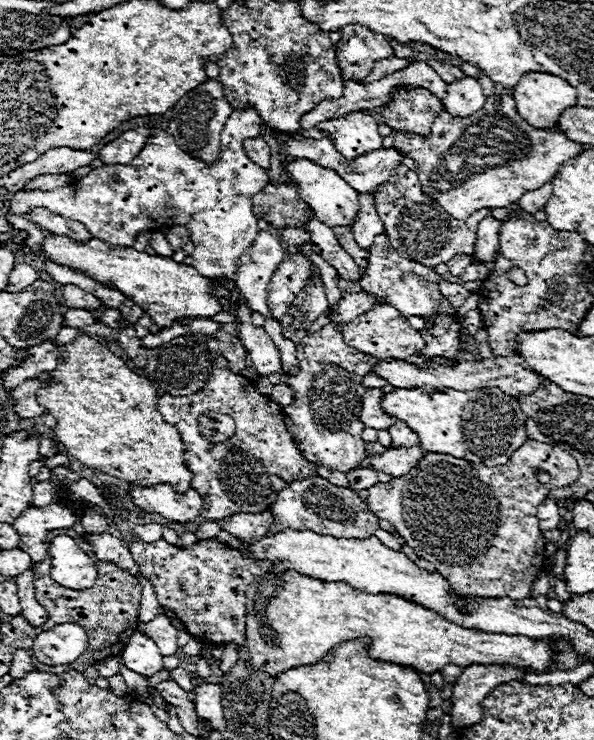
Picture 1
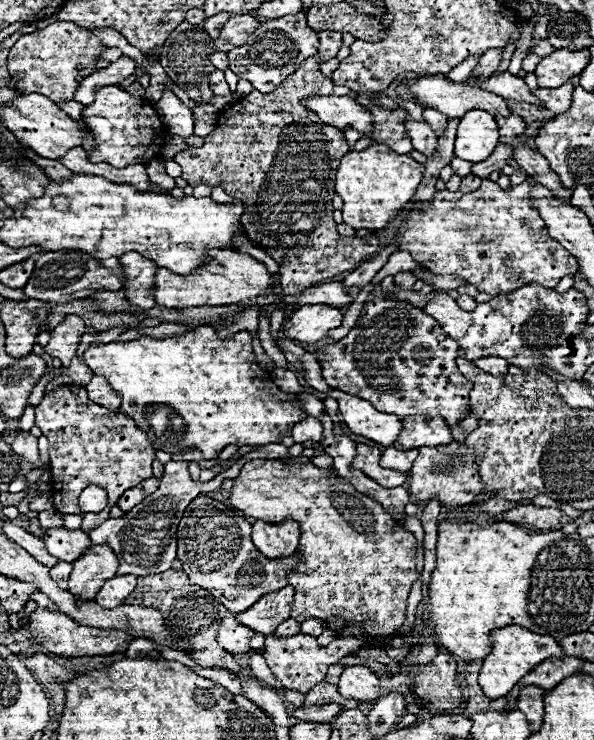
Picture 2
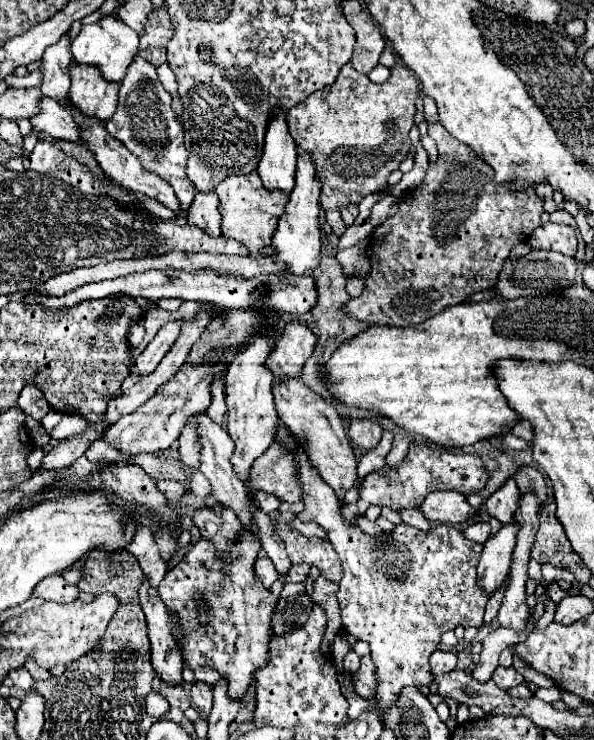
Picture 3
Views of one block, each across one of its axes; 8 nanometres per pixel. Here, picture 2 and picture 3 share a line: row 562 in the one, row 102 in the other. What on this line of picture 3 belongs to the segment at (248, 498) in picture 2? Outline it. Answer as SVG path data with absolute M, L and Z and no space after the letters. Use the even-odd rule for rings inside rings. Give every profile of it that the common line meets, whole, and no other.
M344 64L336 82L328 88L320 88L300 104L292 106L286 112L288 132L292 134L294 142L312 152L312 162L318 168L318 178L322 182L320 204L324 210L342 210L348 204L360 204L360 200L368 194L380 194L388 188L386 180L390 172L398 170L402 160L412 150L410 142L410 128L414 124L416 114L416 100L420 96L420 82L416 80L414 72L404 64L392 66L392 74L386 82L374 84L368 76L358 74L350 64Z

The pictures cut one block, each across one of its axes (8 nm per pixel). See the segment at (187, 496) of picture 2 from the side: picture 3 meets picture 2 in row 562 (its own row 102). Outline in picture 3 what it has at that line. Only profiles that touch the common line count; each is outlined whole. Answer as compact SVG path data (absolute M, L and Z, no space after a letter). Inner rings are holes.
M136 56L132 68L128 68L128 76L120 86L118 110L112 120L108 120L106 130L112 138L122 142L144 164L144 168L156 172L160 178L172 184L180 200L180 208L186 214L186 208L192 202L196 188L186 176L188 152L184 148L184 132L172 112L172 96L160 84L156 68L146 60L140 60L140 56Z

